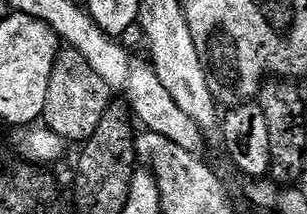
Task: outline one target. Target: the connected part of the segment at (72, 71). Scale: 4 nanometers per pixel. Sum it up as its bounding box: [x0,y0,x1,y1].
[44,48,110,143]

